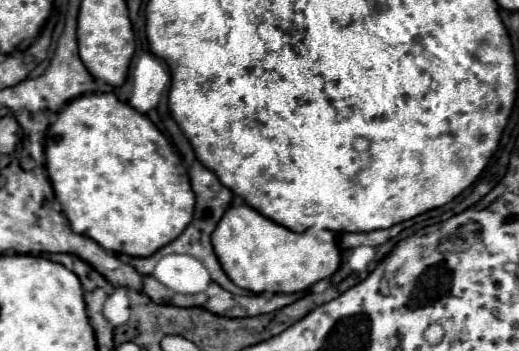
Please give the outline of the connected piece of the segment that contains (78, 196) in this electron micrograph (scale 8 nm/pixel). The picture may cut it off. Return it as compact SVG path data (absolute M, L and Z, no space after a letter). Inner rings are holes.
M115 93L83 95L67 103L47 129L45 157L55 197L61 203L71 229L91 237L105 251L149 257L179 237L193 219L195 195L179 155L167 145L165 135L145 115L135 111L129 103L119 101Z

